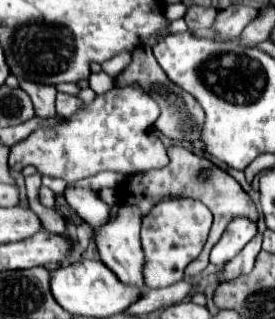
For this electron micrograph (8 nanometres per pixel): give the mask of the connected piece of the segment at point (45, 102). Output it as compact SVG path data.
M20 80L20 88L32 98L36 116L40 116L40 118L56 116L56 110L54 110L56 88L54 86L40 84L40 82L30 82L30 80Z

